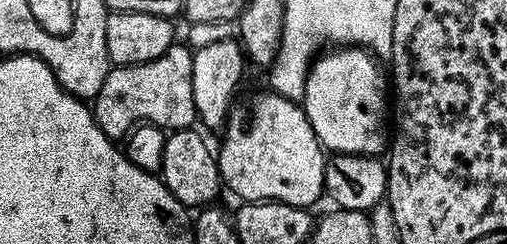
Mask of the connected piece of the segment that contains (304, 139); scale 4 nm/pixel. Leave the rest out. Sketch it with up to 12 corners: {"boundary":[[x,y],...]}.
{"boundary":[[265,90],[224,129],[224,187],[312,209],[327,152],[304,107]]}

